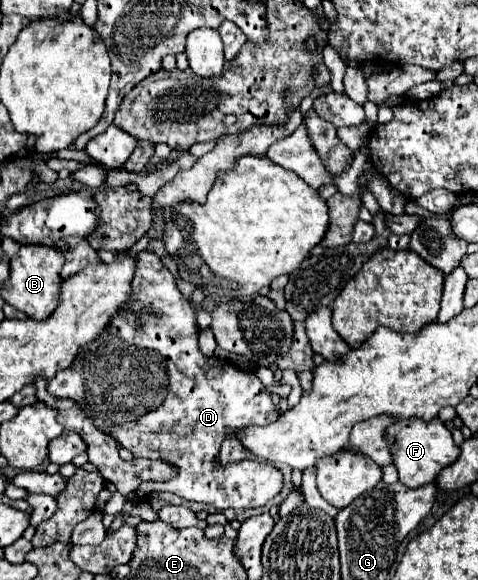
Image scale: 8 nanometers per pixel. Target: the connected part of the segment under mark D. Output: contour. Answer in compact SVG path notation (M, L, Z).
M141 251L137 255L137 269L135 269L135 277L133 277L133 293L131 293L131 299L127 301L127 313L123 313L121 317L115 317L113 319L113 325L109 325L109 329L105 329L105 333L101 333L101 337L97 341L93 341L93 345L87 345L85 349L81 349L81 353L77 355L77 361L73 361L73 365L61 373L57 373L47 389L53 397L73 397L77 403L81 403L81 409L85 409L85 413L89 413L89 417L93 417L93 423L97 427L101 427L101 431L109 433L117 443L121 443L121 447L125 447L127 451L133 453L133 457L145 457L145 459L159 459L159 461L167 461L169 465L173 465L175 469L179 469L179 475L173 477L173 479L167 479L167 481L161 481L161 483L155 483L155 481L147 481L147 483L141 483L139 485L139 493L145 493L149 495L151 491L167 491L167 493L175 493L183 499L189 499L189 501L201 501L201 503L209 503L217 509L251 509L251 507L263 507L267 501L271 501L283 487L283 475L277 467L269 465L269 463L259 463L259 461L253 461L253 459L245 459L245 461L239 461L239 463L219 463L217 457L219 457L219 449L221 449L221 443L223 439L233 433L235 429L241 429L241 427L259 427L259 425L269 425L273 423L277 417L279 417L279 409L273 405L271 401L271 395L265 391L263 383L257 379L255 373L249 373L249 371L243 371L239 367L235 367L231 361L227 359L217 359L217 357L205 357L201 351L199 351L199 345L197 345L197 335L199 335L199 327L197 327L197 317L195 317L195 309L185 301L185 297L181 295L181 291L177 289L175 285L175 279L173 275L169 273L169 269L161 263L161 259L149 251Z

